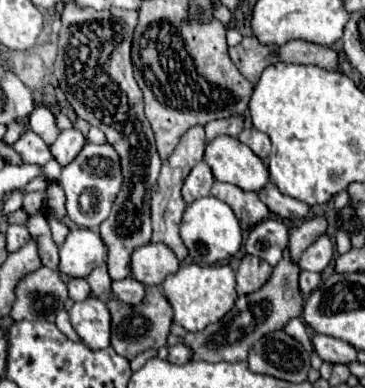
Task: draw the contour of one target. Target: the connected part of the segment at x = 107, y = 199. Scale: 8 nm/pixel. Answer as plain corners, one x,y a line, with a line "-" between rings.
86,143
82,151
76,155
72,163
62,167
60,175
62,189
66,193
66,213
68,217
86,229
96,231
100,223
108,217
110,207
122,187
122,169
120,169
120,155
110,143
96,145
96,143

